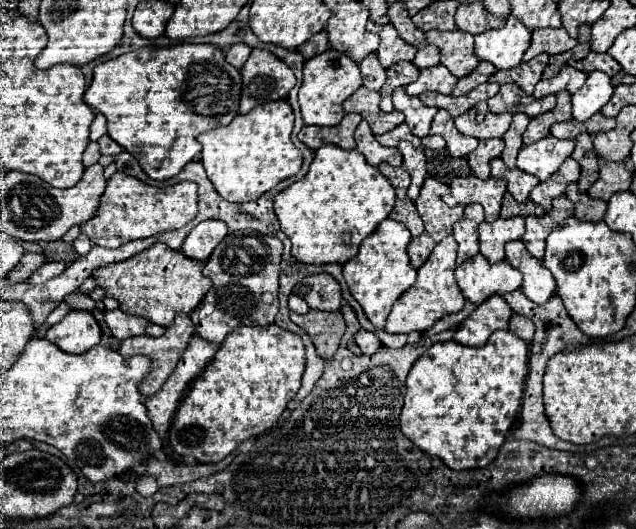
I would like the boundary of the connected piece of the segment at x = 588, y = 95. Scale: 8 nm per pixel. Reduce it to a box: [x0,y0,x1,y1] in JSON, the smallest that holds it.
[572,72,614,122]

